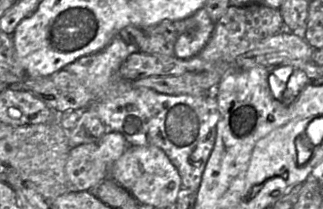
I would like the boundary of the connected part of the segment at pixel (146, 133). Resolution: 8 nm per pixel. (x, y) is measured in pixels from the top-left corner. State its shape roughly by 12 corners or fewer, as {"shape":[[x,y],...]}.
{"shape":[[117,35],[63,69],[130,146],[160,148],[196,191],[216,139],[215,91],[167,95],[119,70]]}

